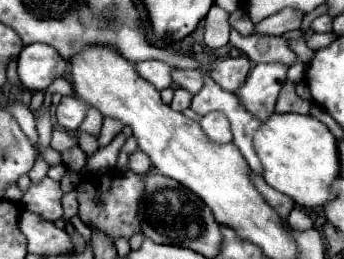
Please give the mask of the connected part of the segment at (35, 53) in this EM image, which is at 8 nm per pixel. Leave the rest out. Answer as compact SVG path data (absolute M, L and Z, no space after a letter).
M47 44L23 46L17 58L17 74L27 90L45 90L55 80L55 54Z

